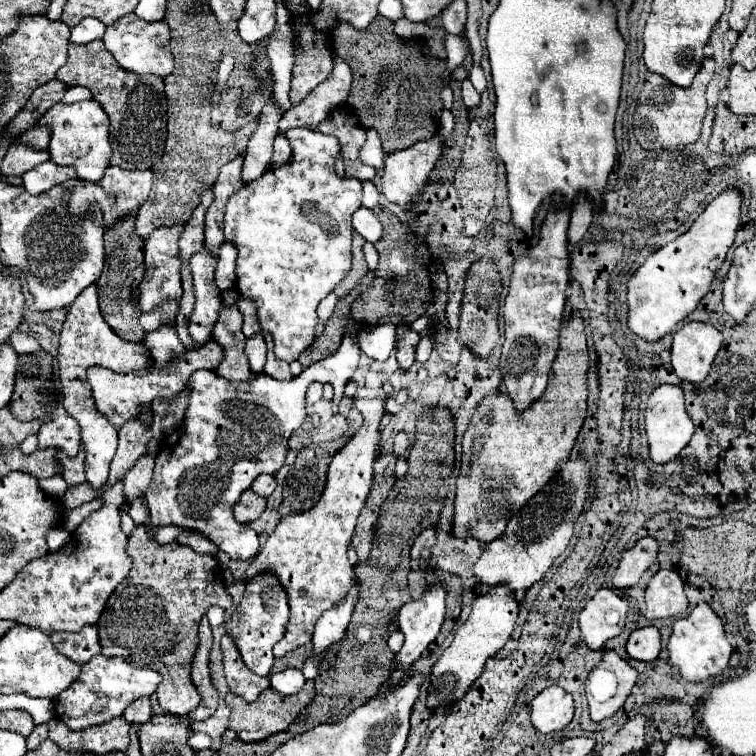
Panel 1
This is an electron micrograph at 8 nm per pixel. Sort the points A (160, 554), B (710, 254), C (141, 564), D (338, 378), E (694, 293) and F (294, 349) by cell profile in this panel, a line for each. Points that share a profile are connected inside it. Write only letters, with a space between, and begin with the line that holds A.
A C
B E
D
F

